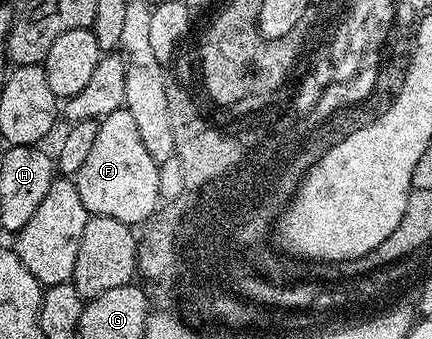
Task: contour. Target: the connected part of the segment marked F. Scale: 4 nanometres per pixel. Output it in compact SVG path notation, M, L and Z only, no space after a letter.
M125 107L117 108L112 114L102 117L96 142L84 166L80 166L76 177L78 193L84 202L87 213L96 216L114 217L120 205L124 204L126 195L146 188L148 176L158 176L159 164L148 154L140 139L140 130L136 130L136 121Z

